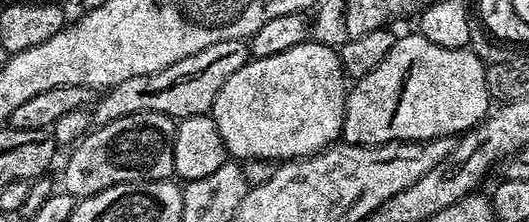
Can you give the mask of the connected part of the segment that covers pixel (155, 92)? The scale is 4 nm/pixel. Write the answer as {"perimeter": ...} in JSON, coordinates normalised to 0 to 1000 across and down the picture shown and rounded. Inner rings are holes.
{"perimeter":[[[427,180],[425,189],[410,189],[403,207],[388,207],[388,225],[372,225],[372,243],[357,243],[350,261],[342,261],[342,279],[327,279],[327,297],[312,297],[312,315],[297,315],[289,333],[267,333],[259,351],[236,351],[236,369],[221,369],[210,396],[200,401],[193,419],[195,432],[178,455],[176,468],[176,541],[181,563],[204,559],[221,532],[236,532],[244,514],[259,514],[261,505],[302,505],[325,532],[344,532],[350,523],[382,523],[397,509],[406,477],[406,432],[418,405],[418,387],[425,387],[425,369],[433,351],[440,351],[440,333],[448,333],[448,315],[456,315],[456,297],[471,284],[471,198],[467,180]]]}

